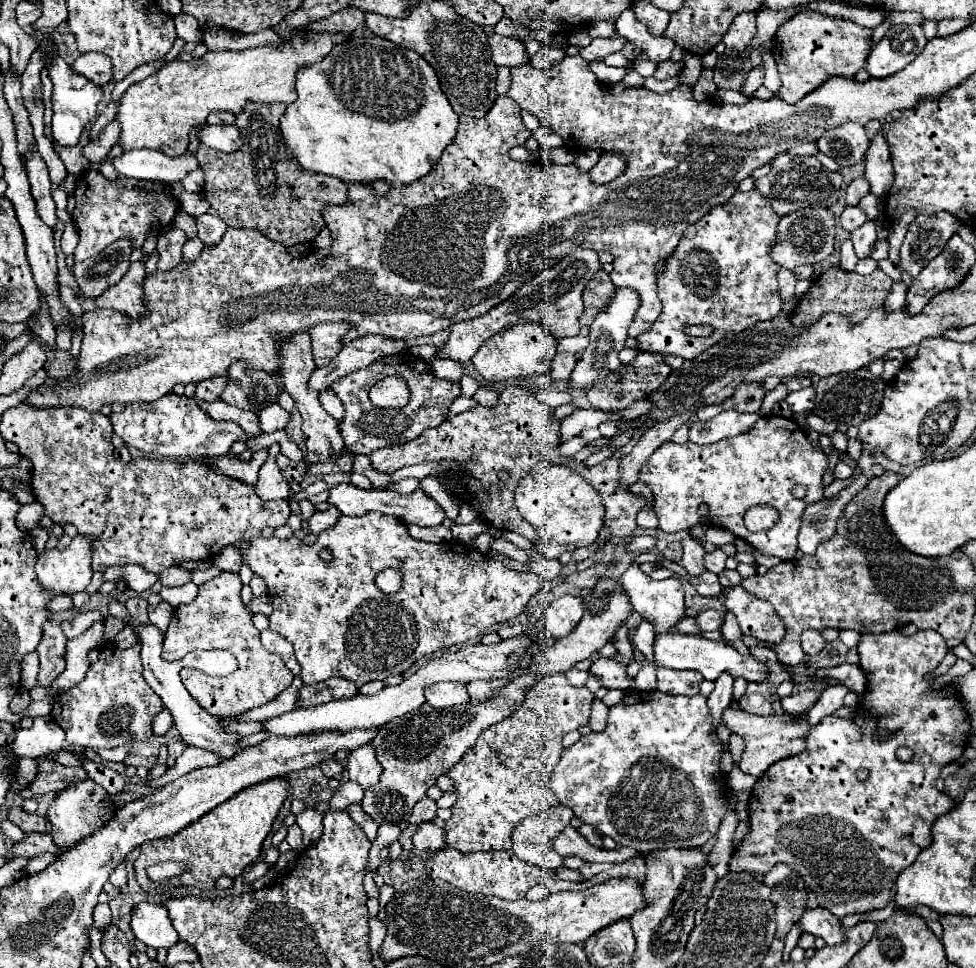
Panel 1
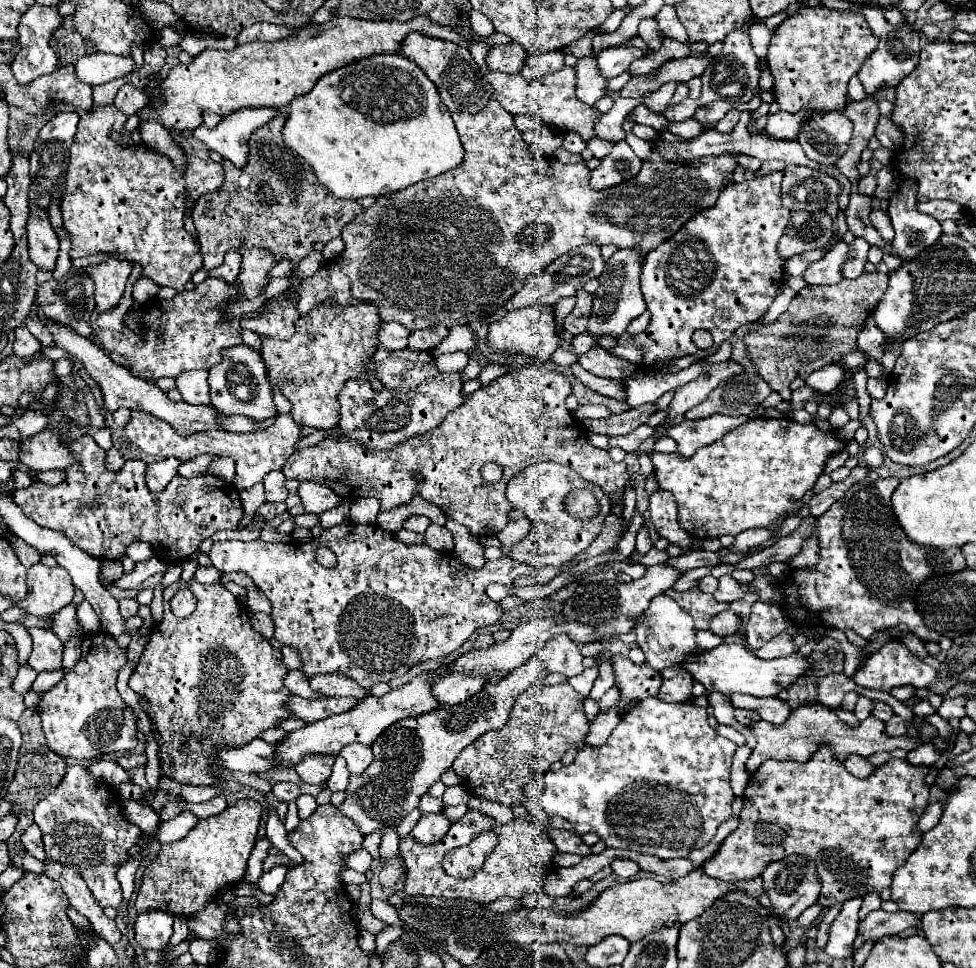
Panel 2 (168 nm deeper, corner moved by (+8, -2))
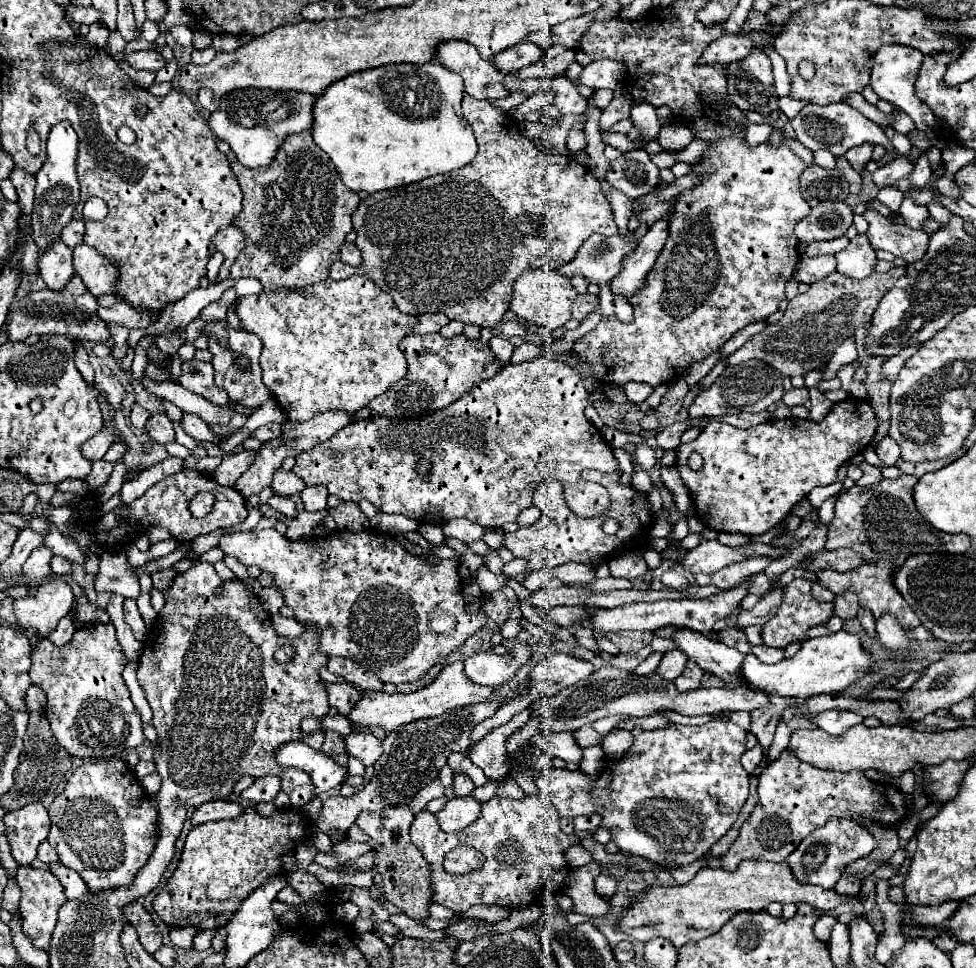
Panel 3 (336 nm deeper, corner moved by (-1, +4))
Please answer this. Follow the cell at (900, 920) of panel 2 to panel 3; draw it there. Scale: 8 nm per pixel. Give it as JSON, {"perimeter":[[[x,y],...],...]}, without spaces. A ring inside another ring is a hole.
{"perimeter":[[[947,900],[947,904],[939,906],[909,906],[909,910],[913,910],[915,914],[915,922],[925,926],[939,926],[947,922],[957,908],[959,908],[957,900]]]}

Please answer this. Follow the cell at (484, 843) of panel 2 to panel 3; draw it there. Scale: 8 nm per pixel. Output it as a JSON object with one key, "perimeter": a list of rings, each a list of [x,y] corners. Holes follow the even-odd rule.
{"perimeter":[[[459,846],[457,852],[449,852],[445,856],[445,870],[451,874],[467,874],[471,870],[477,870],[479,864],[483,864],[485,858],[473,848]]]}

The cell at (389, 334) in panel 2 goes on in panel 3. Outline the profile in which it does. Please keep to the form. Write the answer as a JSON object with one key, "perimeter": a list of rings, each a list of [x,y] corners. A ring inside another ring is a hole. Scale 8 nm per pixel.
{"perimeter":[[[443,312],[437,314],[421,314],[419,316],[419,324],[415,326],[415,334],[429,334],[429,332],[439,332],[441,326],[445,326],[449,322],[449,318],[445,320]]]}

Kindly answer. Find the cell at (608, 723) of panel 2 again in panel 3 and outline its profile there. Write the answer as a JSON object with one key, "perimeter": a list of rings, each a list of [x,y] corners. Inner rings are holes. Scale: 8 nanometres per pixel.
{"perimeter":[[[617,730],[617,732],[611,732],[603,738],[603,750],[609,760],[619,760],[627,752],[627,748],[631,748],[631,742],[633,742],[631,732]]]}

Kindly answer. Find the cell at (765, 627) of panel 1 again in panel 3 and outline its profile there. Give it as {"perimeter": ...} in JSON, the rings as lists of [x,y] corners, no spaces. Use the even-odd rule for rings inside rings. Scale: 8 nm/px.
{"perimeter":[[[797,578],[783,590],[785,590],[785,598],[783,598],[777,614],[763,626],[763,642],[773,648],[785,648],[791,642],[805,642],[809,628],[827,624],[829,618],[833,616],[833,602],[815,600],[811,594],[811,582]]]}

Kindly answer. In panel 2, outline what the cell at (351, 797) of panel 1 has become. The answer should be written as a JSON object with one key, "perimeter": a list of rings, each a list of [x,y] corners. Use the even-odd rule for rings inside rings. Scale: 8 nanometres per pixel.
{"perimeter":[[[336,756],[336,762],[334,762],[334,768],[332,768],[332,776],[328,778],[326,786],[332,790],[332,792],[344,792],[346,786],[348,786],[348,780],[350,780],[350,772],[346,768],[346,762]]]}

